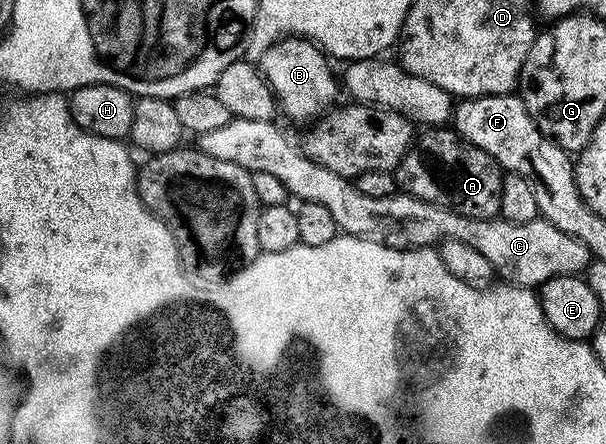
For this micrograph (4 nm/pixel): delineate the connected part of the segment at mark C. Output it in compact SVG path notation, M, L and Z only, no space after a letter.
M233 117L226 127L199 134L198 147L214 159L226 159L226 163L238 163L247 173L267 171L282 182L282 187L297 202L319 203L334 215L337 230L354 237L366 237L386 247L395 249L422 249L447 241L449 237L462 243L470 243L490 262L493 274L500 273L505 282L525 287L539 287L546 279L558 275L583 274L590 264L590 254L581 241L566 231L558 231L554 223L537 219L530 223L510 223L503 219L483 221L463 217L454 211L446 211L434 203L426 203L409 193L394 192L386 199L373 199L362 195L349 178L334 175L326 167L314 163L299 144L296 145L276 125L267 119L242 119Z

